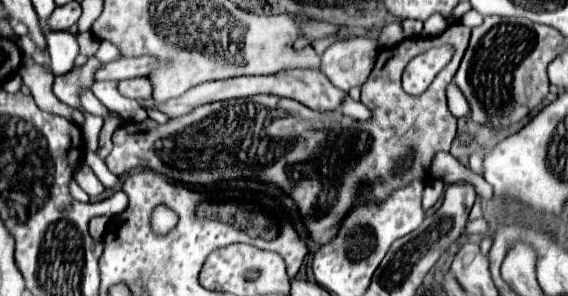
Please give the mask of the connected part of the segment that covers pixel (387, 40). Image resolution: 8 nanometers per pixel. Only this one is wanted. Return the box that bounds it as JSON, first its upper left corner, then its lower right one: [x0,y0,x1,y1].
[377,21,405,49]

